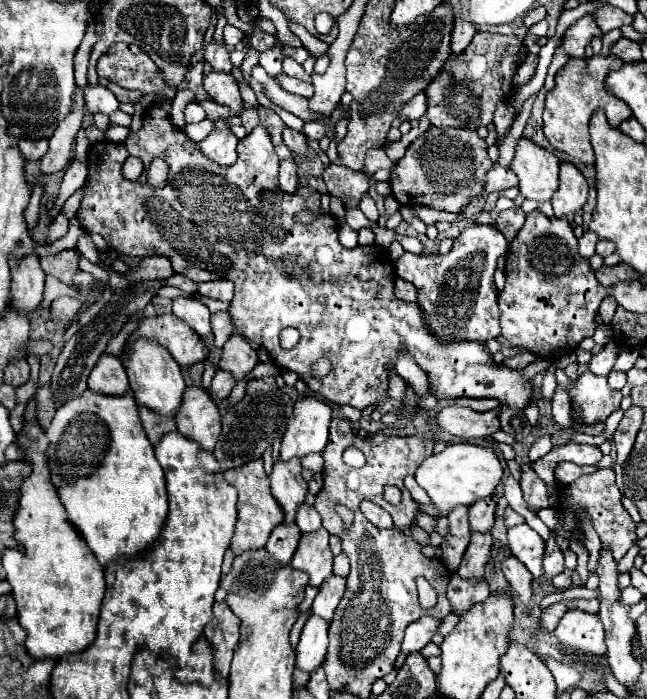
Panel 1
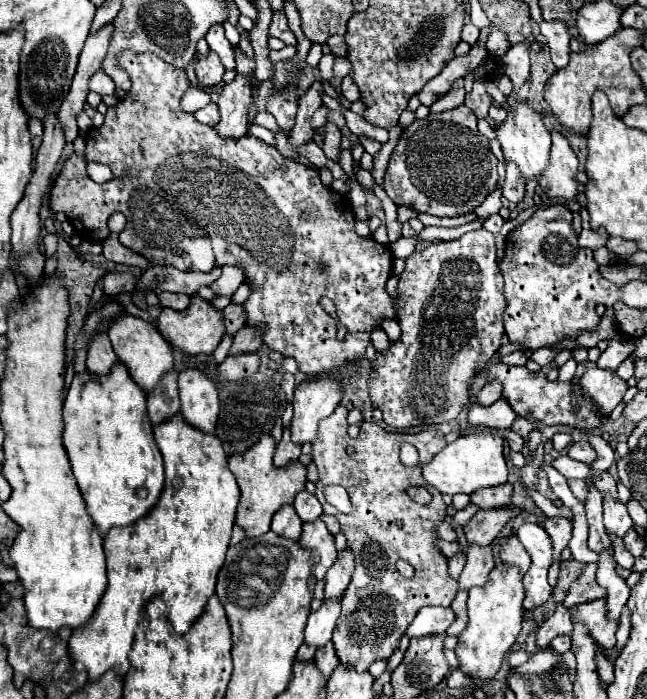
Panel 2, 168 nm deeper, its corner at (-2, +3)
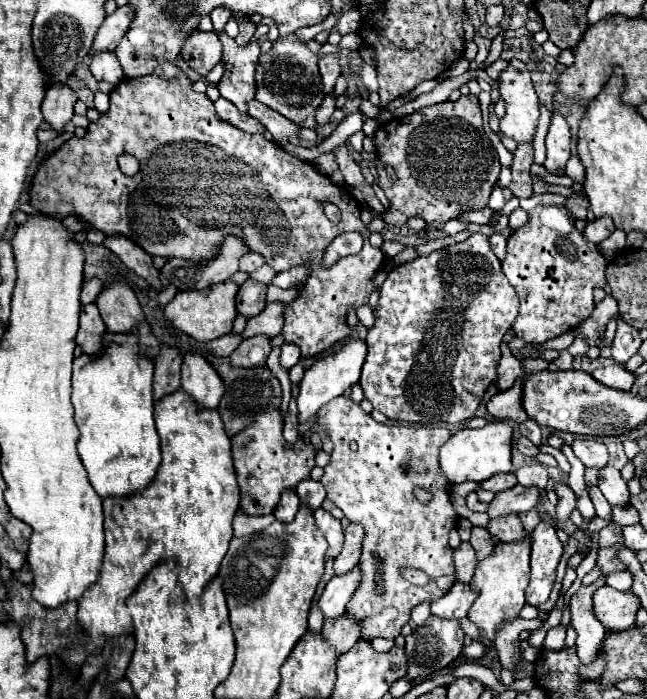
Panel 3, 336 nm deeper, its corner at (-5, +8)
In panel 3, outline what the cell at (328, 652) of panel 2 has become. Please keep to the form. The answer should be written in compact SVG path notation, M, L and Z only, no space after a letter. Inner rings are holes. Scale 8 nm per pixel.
M345 614L339 620L325 620L321 636L341 656L343 652L349 652L355 646L359 638L359 628L355 628L355 624L351 624L351 620L347 620L347 614Z

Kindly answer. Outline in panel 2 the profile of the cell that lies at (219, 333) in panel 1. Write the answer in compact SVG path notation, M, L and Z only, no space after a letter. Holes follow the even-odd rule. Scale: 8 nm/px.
M230 303L230 305L224 309L224 325L226 325L226 333L228 333L228 335L234 335L240 327L244 327L244 323L246 323L244 307L238 305L238 303Z

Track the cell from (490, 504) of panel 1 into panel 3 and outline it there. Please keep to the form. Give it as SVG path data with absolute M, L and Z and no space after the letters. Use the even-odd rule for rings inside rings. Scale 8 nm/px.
M507 472L507 474L499 474L499 476L491 478L491 480L485 480L485 482L481 484L481 488L483 488L483 490L491 490L491 492L503 492L503 490L513 488L515 484L517 484L515 474L513 474L513 472Z

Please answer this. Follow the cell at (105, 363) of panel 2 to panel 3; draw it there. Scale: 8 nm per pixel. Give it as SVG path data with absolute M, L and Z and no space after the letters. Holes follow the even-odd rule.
M87 304L81 308L81 320L79 320L79 332L77 332L77 344L83 348L85 354L97 356L103 350L103 338L105 338L105 324L99 316L99 310L95 304Z

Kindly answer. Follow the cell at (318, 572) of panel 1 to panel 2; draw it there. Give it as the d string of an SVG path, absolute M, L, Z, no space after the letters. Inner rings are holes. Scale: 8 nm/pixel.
M322 519L304 523L300 545L318 555L318 565L314 569L314 575L316 575L316 579L324 579L326 571L336 561L336 547L334 547L334 535L330 535L330 531L326 529Z

